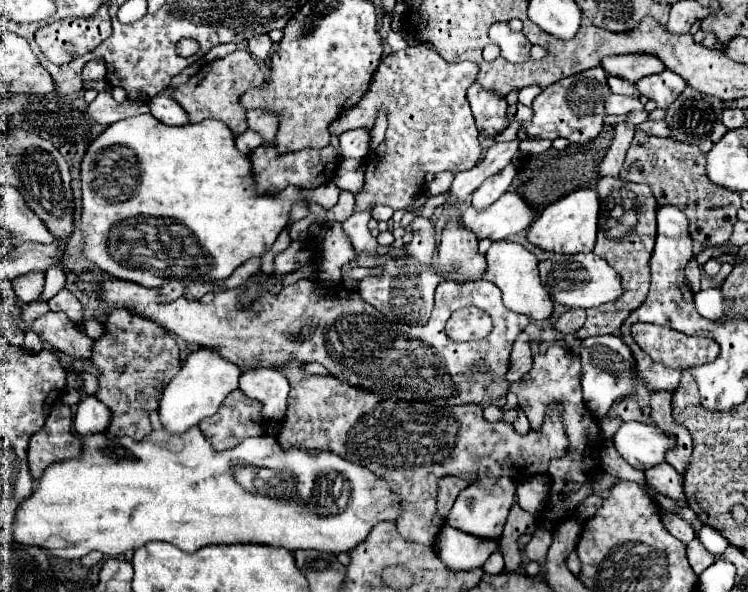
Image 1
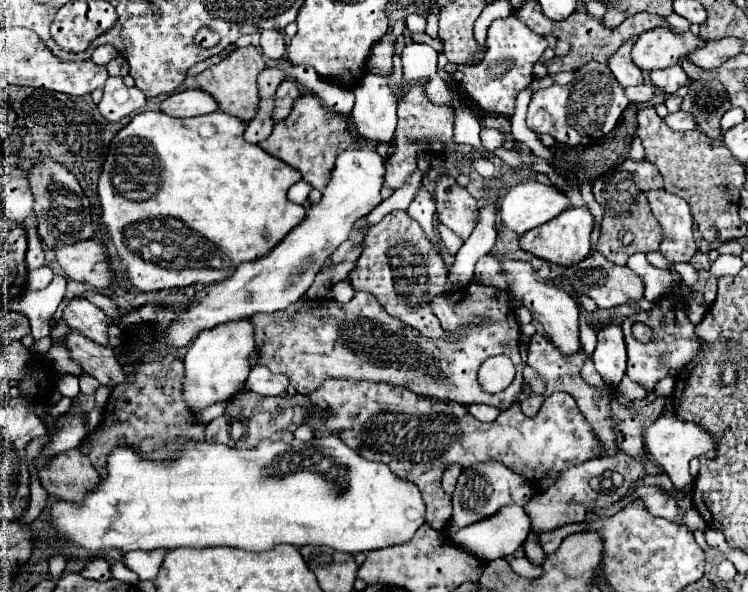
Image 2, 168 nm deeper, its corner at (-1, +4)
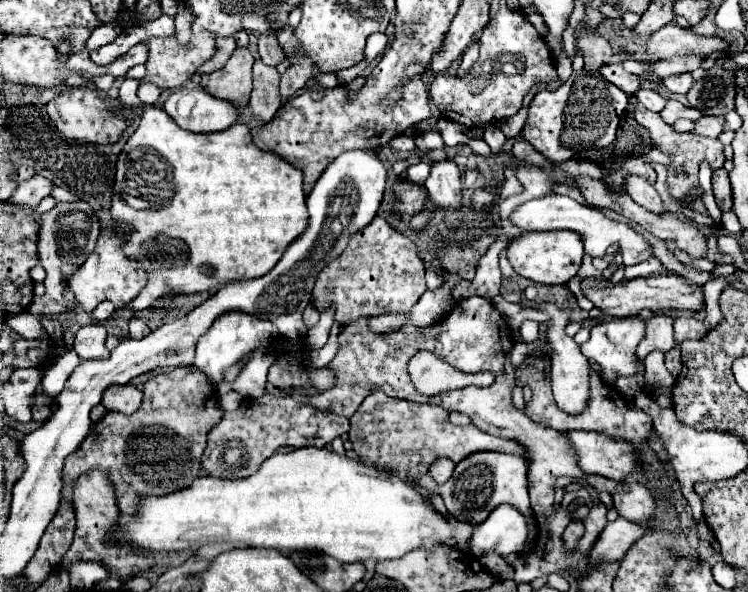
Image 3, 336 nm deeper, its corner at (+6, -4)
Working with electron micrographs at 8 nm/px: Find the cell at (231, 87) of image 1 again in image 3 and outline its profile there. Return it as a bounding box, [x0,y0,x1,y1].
[202,47,252,109]

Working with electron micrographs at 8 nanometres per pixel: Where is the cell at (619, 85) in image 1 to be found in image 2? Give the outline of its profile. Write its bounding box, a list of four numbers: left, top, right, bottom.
[609,41,645,87]

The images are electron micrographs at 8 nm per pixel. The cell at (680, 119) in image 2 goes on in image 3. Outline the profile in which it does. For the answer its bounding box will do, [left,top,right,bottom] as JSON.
[694,117,724,137]

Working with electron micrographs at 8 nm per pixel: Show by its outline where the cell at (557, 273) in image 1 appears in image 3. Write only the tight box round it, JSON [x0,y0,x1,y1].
[586,271,704,317]

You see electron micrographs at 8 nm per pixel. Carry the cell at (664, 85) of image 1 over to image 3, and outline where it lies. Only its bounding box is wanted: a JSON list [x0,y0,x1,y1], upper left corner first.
[664,73,694,93]

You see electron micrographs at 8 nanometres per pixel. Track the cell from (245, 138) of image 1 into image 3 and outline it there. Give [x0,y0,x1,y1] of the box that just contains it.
[250,59,280,123]

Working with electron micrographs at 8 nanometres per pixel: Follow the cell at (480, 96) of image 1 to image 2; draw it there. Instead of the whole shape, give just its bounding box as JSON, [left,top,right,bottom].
[459,15,547,117]

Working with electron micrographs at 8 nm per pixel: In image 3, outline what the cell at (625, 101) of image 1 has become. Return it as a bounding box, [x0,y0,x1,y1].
[636,89,668,111]

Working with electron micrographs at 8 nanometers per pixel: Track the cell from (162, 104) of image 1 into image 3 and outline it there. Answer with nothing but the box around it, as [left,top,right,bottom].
[164,89,240,133]

